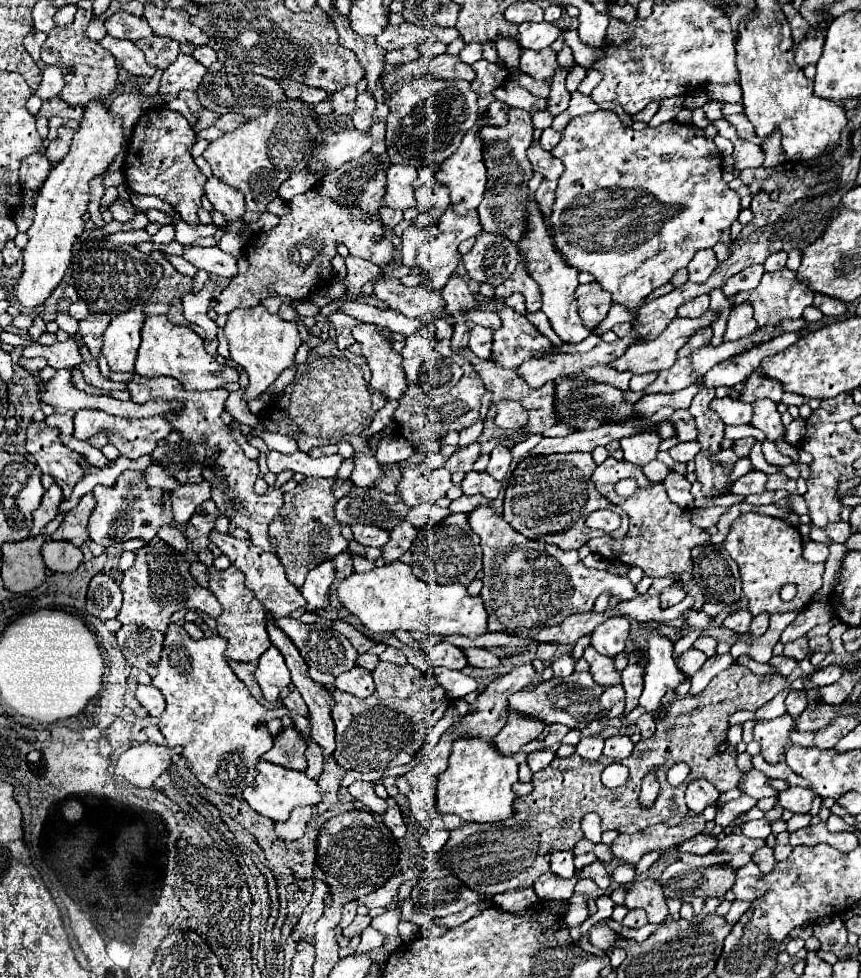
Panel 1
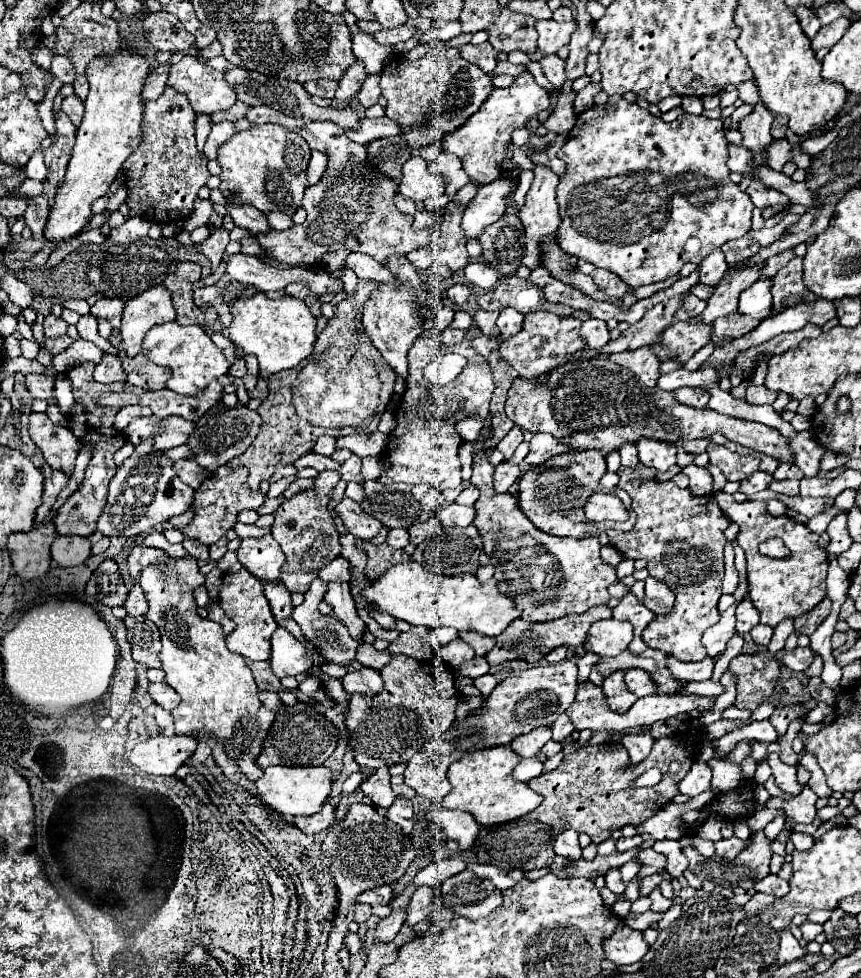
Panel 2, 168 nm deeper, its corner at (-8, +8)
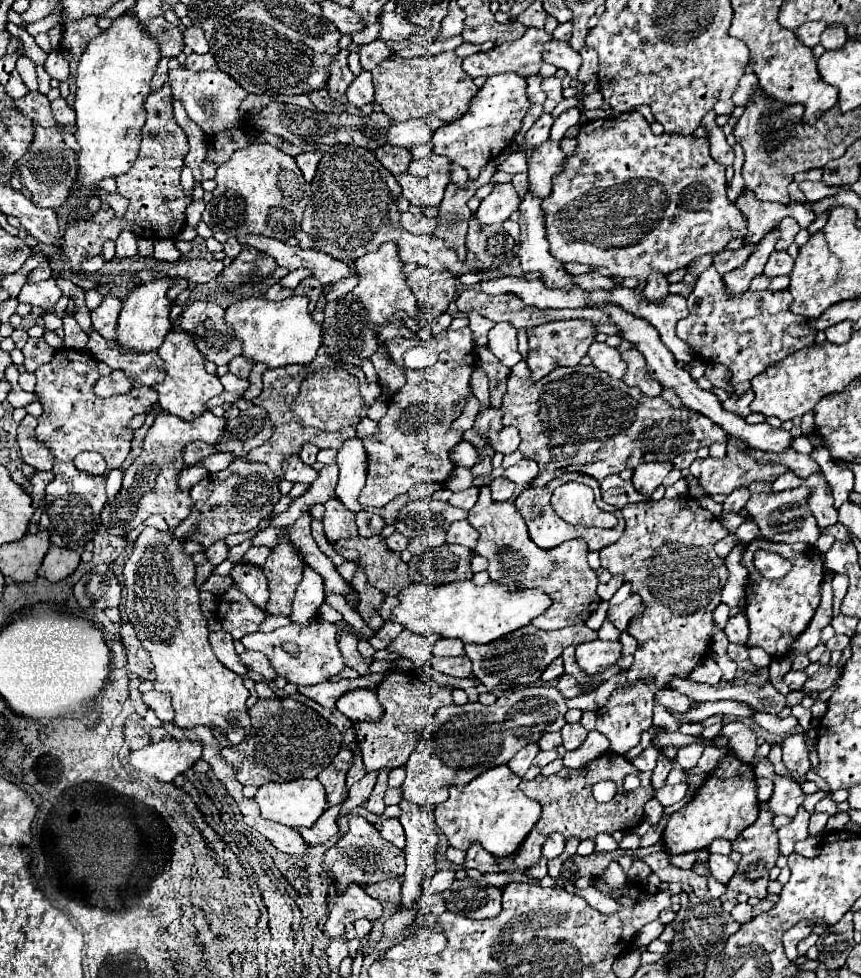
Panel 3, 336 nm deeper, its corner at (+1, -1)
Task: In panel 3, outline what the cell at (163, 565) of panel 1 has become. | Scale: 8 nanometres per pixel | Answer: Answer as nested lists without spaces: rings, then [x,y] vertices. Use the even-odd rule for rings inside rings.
[[[214,631],[214,633],[210,633],[210,645],[212,645],[218,661],[224,667],[230,667],[240,677],[246,677],[248,669],[242,665],[240,657],[236,655],[236,651],[234,651],[234,639],[230,637],[230,633],[226,633],[226,631]]]

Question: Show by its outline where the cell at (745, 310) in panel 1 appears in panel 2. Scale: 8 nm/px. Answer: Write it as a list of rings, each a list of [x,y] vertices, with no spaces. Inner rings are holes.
[[[759,278],[739,296],[739,314],[761,320],[771,312],[771,280]]]

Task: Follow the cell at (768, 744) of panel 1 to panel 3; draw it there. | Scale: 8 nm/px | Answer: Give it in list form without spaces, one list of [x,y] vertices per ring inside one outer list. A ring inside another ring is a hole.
[[[788,735],[782,743],[782,753],[784,753],[782,759],[790,771],[798,775],[806,775],[810,771],[808,749],[802,735]]]

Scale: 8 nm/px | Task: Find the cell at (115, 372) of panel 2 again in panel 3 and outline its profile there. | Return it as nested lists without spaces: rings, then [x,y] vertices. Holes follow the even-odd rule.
[[[114,371],[108,377],[102,377],[96,385],[94,385],[94,393],[98,397],[112,397],[112,395],[122,395],[126,391],[132,389],[132,379],[126,377],[126,373],[122,371]]]

